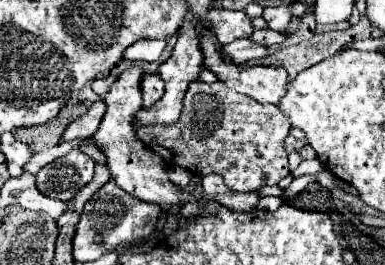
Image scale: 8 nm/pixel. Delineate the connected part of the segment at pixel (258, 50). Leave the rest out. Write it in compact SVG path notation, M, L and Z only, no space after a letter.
M249 38L245 40L235 40L231 44L225 44L225 54L233 58L233 62L237 64L247 64L249 60L259 60L269 56L273 50L267 46L259 46L255 42L251 42Z

